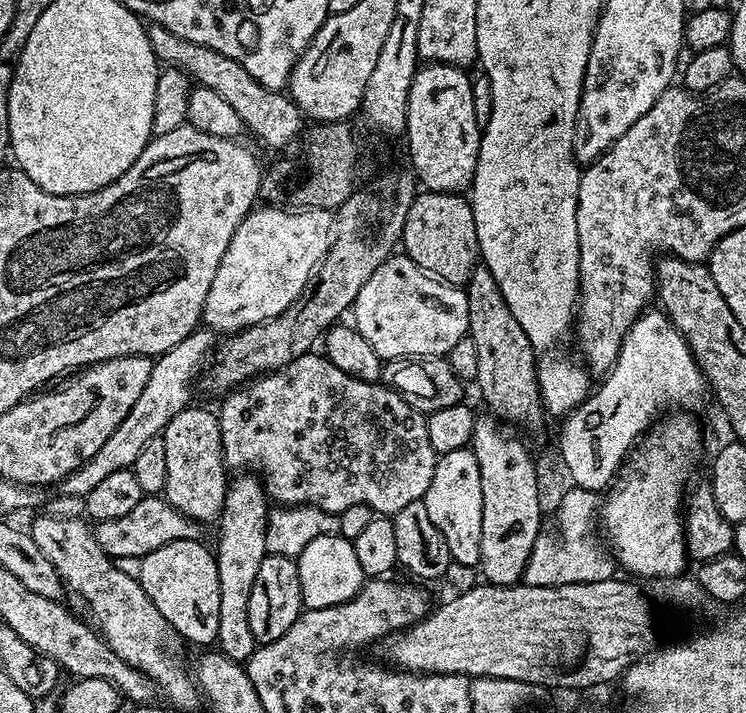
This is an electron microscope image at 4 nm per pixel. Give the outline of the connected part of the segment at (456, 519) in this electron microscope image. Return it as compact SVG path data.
M471 447L450 450L450 454L437 459L434 478L430 478L423 502L430 522L438 526L438 534L442 534L453 561L475 569L480 562L482 542L482 480L478 478L478 462Z

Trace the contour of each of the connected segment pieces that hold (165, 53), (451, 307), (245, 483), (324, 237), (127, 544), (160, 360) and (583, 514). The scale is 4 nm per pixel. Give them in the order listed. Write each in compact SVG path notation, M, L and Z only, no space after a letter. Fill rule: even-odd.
M149 25L147 27L151 48L159 63L177 68L195 83L214 92L236 111L242 118L245 129L260 138L272 148L282 148L297 136L302 126L302 113L295 103L285 93L272 92L261 86L257 80L250 78L246 70L236 60L228 59L208 47L198 46L189 40L170 34L164 27Z
M403 254L389 256L374 274L358 290L358 298L350 309L351 323L356 331L366 338L373 350L379 354L381 361L419 358L421 356L447 357L448 352L458 343L458 338L468 334L468 307L464 288L455 284L446 284L435 276L422 272L410 257Z
M255 475L237 476L240 477L236 481L233 479L225 490L225 504L218 519L220 537L216 540L216 546L214 545L218 566L218 634L214 644L226 658L247 662L258 647L254 634L250 634L248 607L250 590L254 590L254 578L258 574L258 566L262 566L268 552L266 526L270 501L264 491L263 483Z
M277 206L253 207L238 226L238 230L234 230L234 238L230 238L226 254L222 254L218 274L214 274L214 282L210 282L210 294L206 294L203 323L213 333L235 334L241 328L266 322L285 312L300 297L313 272L324 261L324 255L332 245L333 219L333 213L322 208L289 210L287 207Z
M145 496L140 499L134 510L122 514L117 520L101 520L95 525L94 535L98 546L113 561L122 558L140 558L154 550L162 550L162 546L170 546L170 542L179 540L201 539L201 525L190 517L184 516L174 506L160 496Z
M197 330L178 342L178 346L174 346L169 352L155 357L150 379L138 396L138 401L130 408L130 413L98 450L94 459L88 460L78 471L71 472L60 482L59 491L62 490L68 496L86 498L90 490L94 490L107 476L117 473L118 470L131 469L141 454L142 447L159 437L169 421L191 403L192 386L196 378L199 375L201 377L209 367L214 355L212 339L214 336L211 331Z
M575 486L561 496L556 512L556 533L542 530L527 559L523 583L530 586L586 584L613 579L616 564L601 535L594 532L599 495Z

